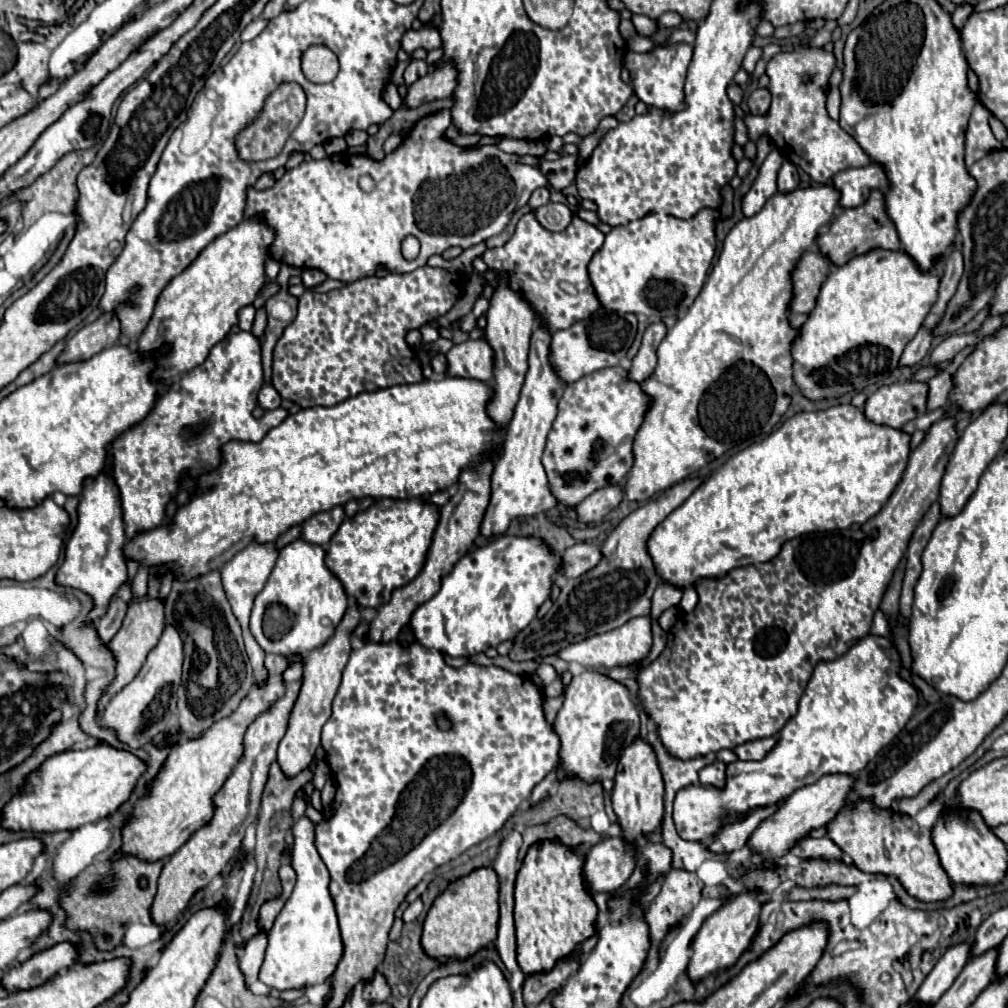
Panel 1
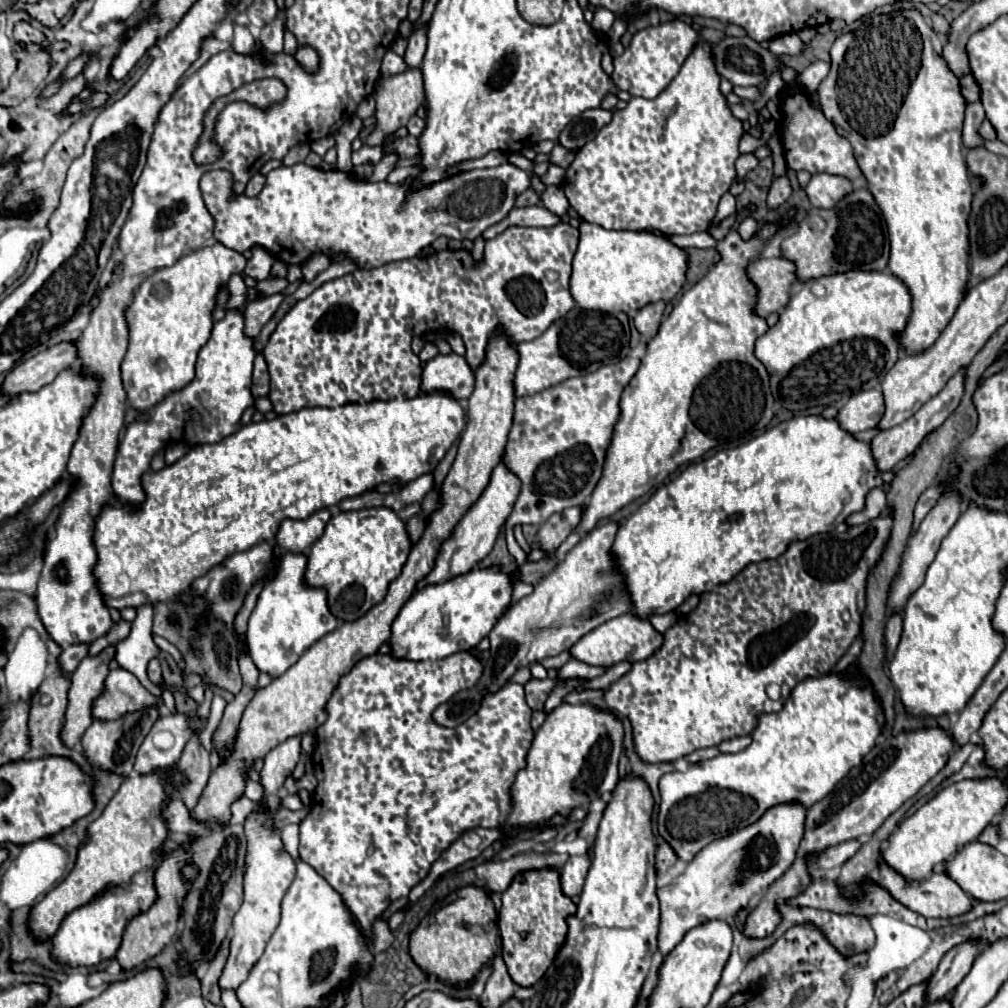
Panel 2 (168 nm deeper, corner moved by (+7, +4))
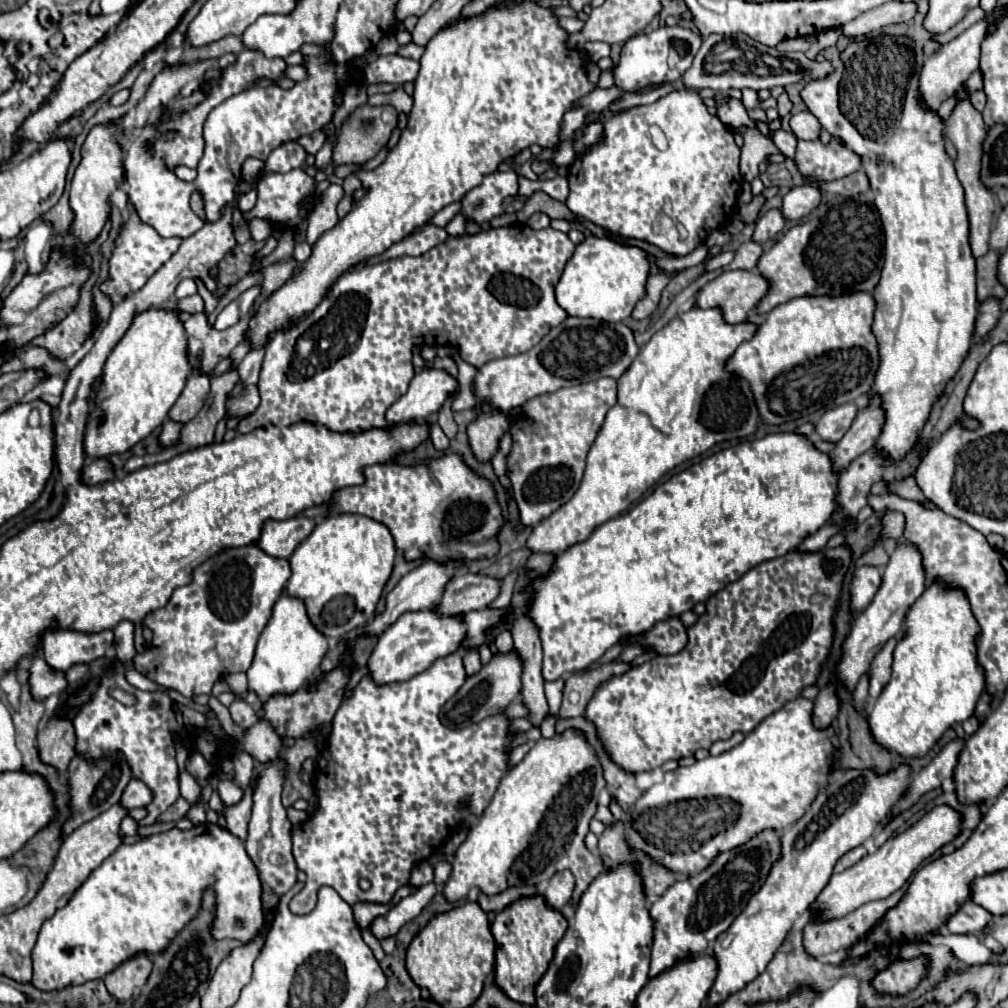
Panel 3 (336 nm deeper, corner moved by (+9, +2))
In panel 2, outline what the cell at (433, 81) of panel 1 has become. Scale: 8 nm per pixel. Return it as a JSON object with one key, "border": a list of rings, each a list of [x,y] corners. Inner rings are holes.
{"border":[[[415,69],[381,79],[375,87],[377,101],[377,129],[365,139],[367,145],[381,145],[387,135],[407,125],[409,117],[425,103],[423,75],[415,75]]]}

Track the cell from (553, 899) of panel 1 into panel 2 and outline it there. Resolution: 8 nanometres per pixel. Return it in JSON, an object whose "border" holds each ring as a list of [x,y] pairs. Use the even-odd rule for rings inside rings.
{"border":[[[553,867],[529,869],[529,871],[515,875],[513,883],[503,893],[503,907],[499,911],[499,929],[501,929],[501,939],[503,939],[501,951],[503,951],[503,959],[507,963],[509,975],[515,983],[519,983],[521,987],[529,987],[529,985],[535,985],[543,977],[543,973],[549,969],[549,965],[557,957],[557,951],[565,943],[565,935],[567,935],[565,919],[569,915],[575,915],[575,911],[577,911],[575,903],[561,891],[561,879],[559,879],[557,869],[553,869]]]}

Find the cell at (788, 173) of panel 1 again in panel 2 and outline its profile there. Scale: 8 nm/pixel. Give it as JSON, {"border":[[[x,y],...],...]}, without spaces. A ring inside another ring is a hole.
{"border":[[[787,175],[773,177],[771,187],[769,187],[767,207],[769,207],[769,209],[777,209],[777,207],[781,207],[781,205],[791,197],[791,193],[793,193],[793,189],[791,189],[791,183],[789,183],[789,177],[787,177]]]}

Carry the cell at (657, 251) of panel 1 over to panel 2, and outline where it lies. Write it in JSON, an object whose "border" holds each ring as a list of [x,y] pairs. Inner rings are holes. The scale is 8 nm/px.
{"border":[[[583,221],[581,241],[573,257],[573,275],[571,275],[571,295],[575,303],[583,309],[595,309],[605,313],[629,313],[639,311],[641,307],[655,301],[671,301],[687,281],[687,253],[673,245],[667,235],[653,235],[649,231],[609,231],[595,223]]]}

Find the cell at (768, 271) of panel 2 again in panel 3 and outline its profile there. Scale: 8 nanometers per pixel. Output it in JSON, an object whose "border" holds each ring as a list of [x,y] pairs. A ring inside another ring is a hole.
{"border":[[[723,271],[701,287],[695,307],[717,307],[723,313],[723,321],[731,325],[743,323],[767,289],[769,283],[757,271]]]}

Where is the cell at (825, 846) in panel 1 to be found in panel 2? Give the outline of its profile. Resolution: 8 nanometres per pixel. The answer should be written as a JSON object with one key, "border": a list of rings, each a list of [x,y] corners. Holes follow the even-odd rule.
{"border":[[[851,839],[845,843],[839,843],[837,847],[827,847],[825,851],[821,851],[821,855],[817,855],[817,863],[813,863],[813,859],[809,859],[809,869],[811,871],[819,871],[819,869],[831,869],[831,867],[841,867],[849,857],[853,857],[859,849],[859,841]]]}

